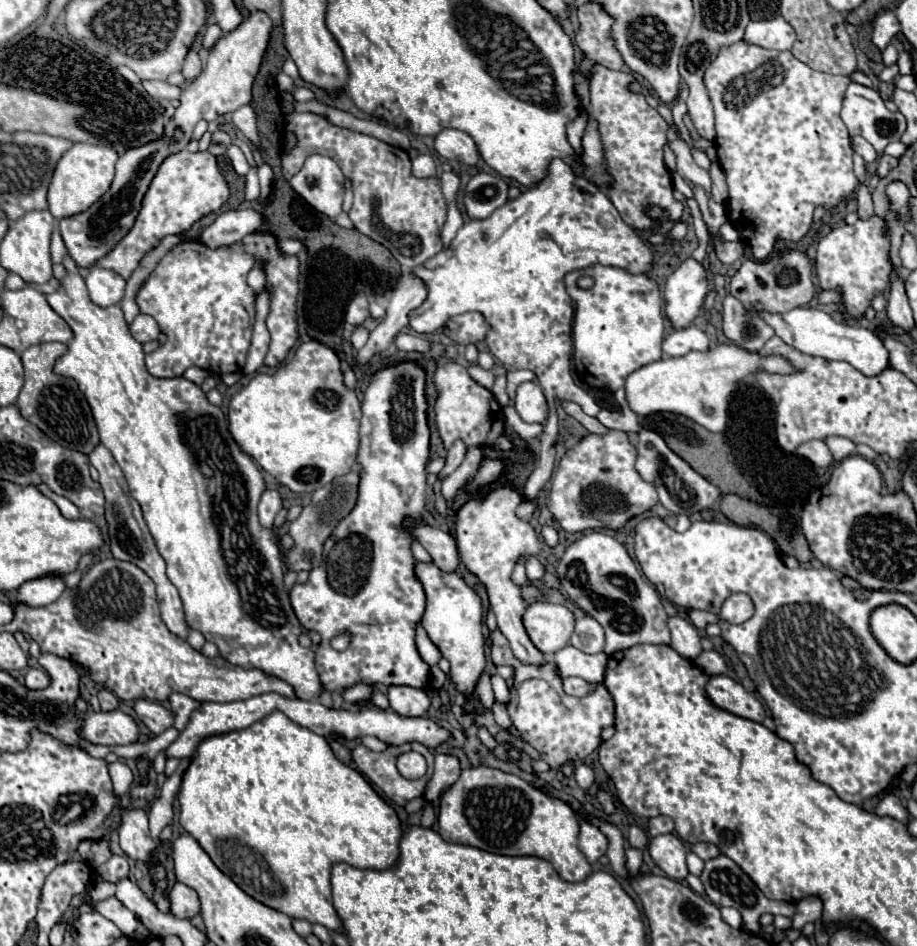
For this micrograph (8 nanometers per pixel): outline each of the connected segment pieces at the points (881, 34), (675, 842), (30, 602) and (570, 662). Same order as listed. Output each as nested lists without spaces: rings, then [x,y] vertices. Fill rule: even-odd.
[[[882,11],[874,19],[874,35],[872,35],[872,41],[874,41],[874,45],[878,49],[884,49],[898,31],[900,31],[900,23],[898,23],[894,11]]]
[[[668,833],[668,835],[658,835],[654,839],[650,839],[650,847],[648,847],[650,857],[654,859],[654,863],[674,881],[684,881],[688,875],[686,869],[686,845],[682,843],[682,839],[676,833]]]
[[[48,575],[42,579],[34,579],[34,581],[26,581],[18,591],[16,591],[16,603],[26,603],[28,607],[44,607],[50,605],[52,601],[56,601],[62,591],[64,591],[64,581],[62,577],[56,575]]]
[[[566,645],[560,651],[550,655],[550,661],[558,667],[562,677],[582,677],[588,683],[602,683],[604,681],[604,669],[608,663],[606,653],[596,653],[596,655],[586,655],[580,649]]]

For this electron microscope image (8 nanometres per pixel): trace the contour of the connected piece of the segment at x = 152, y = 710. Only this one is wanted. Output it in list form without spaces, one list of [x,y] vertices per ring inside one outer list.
[[[138,699],[134,703],[134,711],[138,719],[152,731],[152,733],[162,733],[168,727],[172,727],[172,711],[164,707],[158,701],[148,701],[148,699]]]

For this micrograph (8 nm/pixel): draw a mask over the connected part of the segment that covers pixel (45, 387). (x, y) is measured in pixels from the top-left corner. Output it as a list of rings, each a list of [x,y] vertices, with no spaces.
[[[42,343],[42,345],[28,347],[20,355],[22,363],[24,363],[26,381],[18,395],[16,405],[20,407],[22,417],[28,419],[30,423],[34,423],[44,435],[48,435],[56,443],[62,443],[64,447],[90,455],[90,451],[94,451],[94,447],[100,445],[98,427],[94,423],[86,397],[78,389],[78,383],[74,383],[74,379],[70,379],[70,377],[54,373],[54,363],[64,353],[66,353],[64,343]]]

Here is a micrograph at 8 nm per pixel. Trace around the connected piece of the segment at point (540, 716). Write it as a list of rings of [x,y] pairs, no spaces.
[[[530,679],[518,687],[516,709],[514,701],[506,709],[522,739],[530,743],[552,769],[560,769],[564,763],[570,761],[584,761],[600,747],[602,729],[614,723],[614,701],[604,685],[596,685],[592,693],[580,699],[564,699],[562,693],[554,691],[552,683]]]

